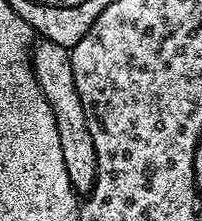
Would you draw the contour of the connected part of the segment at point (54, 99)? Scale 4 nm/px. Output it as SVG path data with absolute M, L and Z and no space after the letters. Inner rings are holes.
M36 41L31 51L31 66L35 69L35 79L45 100L51 105L53 120L57 120L57 136L61 136L61 157L65 159L65 168L69 172L71 186L75 189L76 194L86 196L90 194L97 180L97 148L93 148L93 132L89 132L89 120L85 120L85 108L81 104L81 96L77 92L72 51L56 42Z

